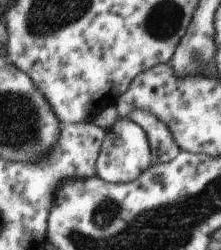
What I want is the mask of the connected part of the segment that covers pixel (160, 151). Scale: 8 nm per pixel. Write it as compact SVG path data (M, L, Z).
M134 109L127 119L140 125L146 131L151 149L152 164L172 161L181 152L177 141L174 141L173 133L170 133L168 126L163 124L155 115L144 111L144 109Z

